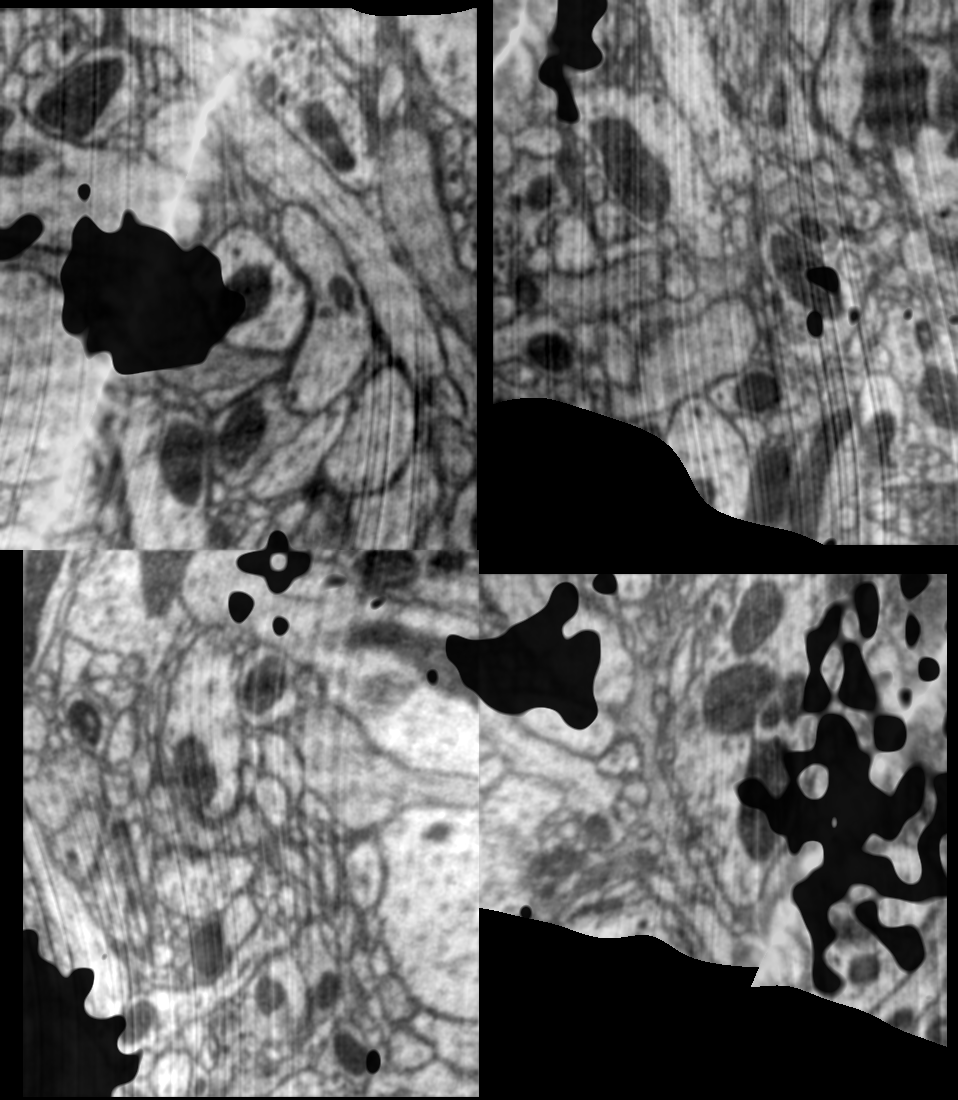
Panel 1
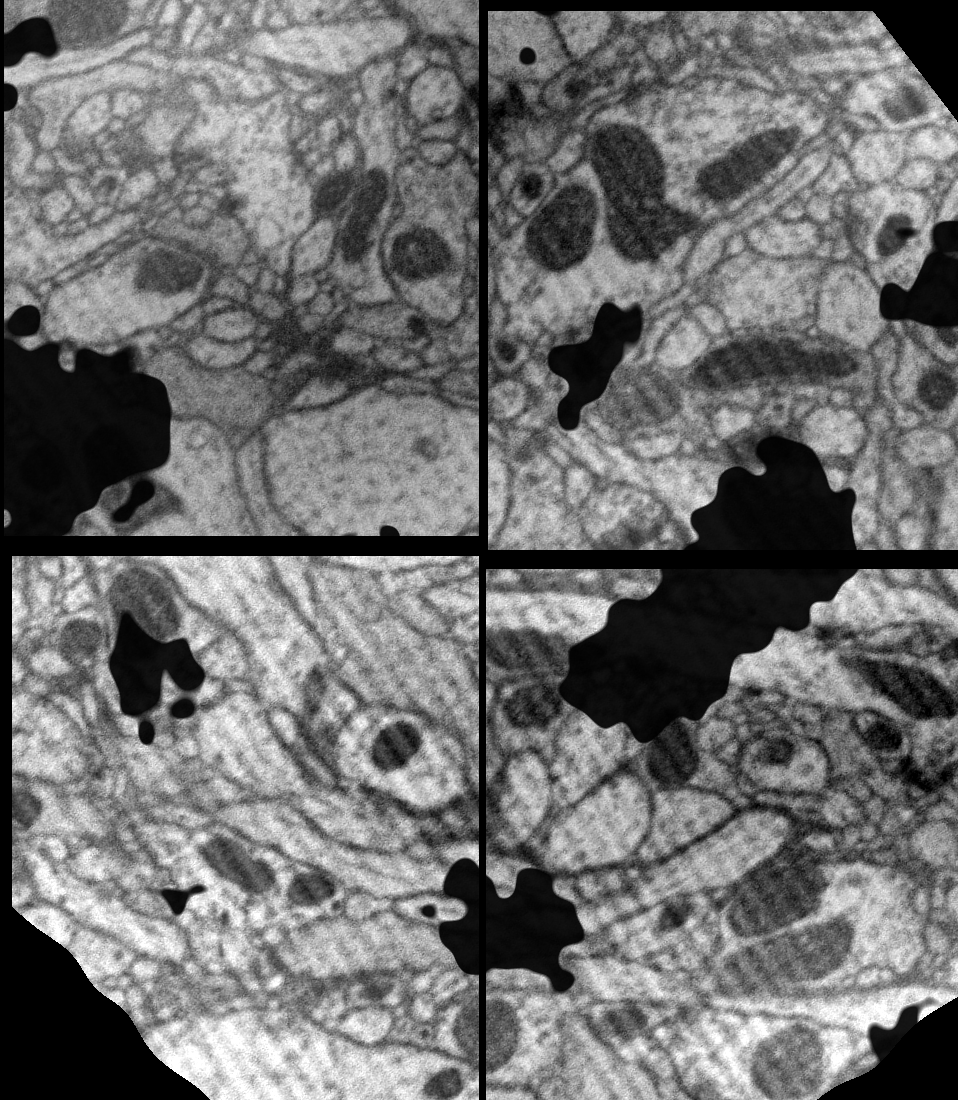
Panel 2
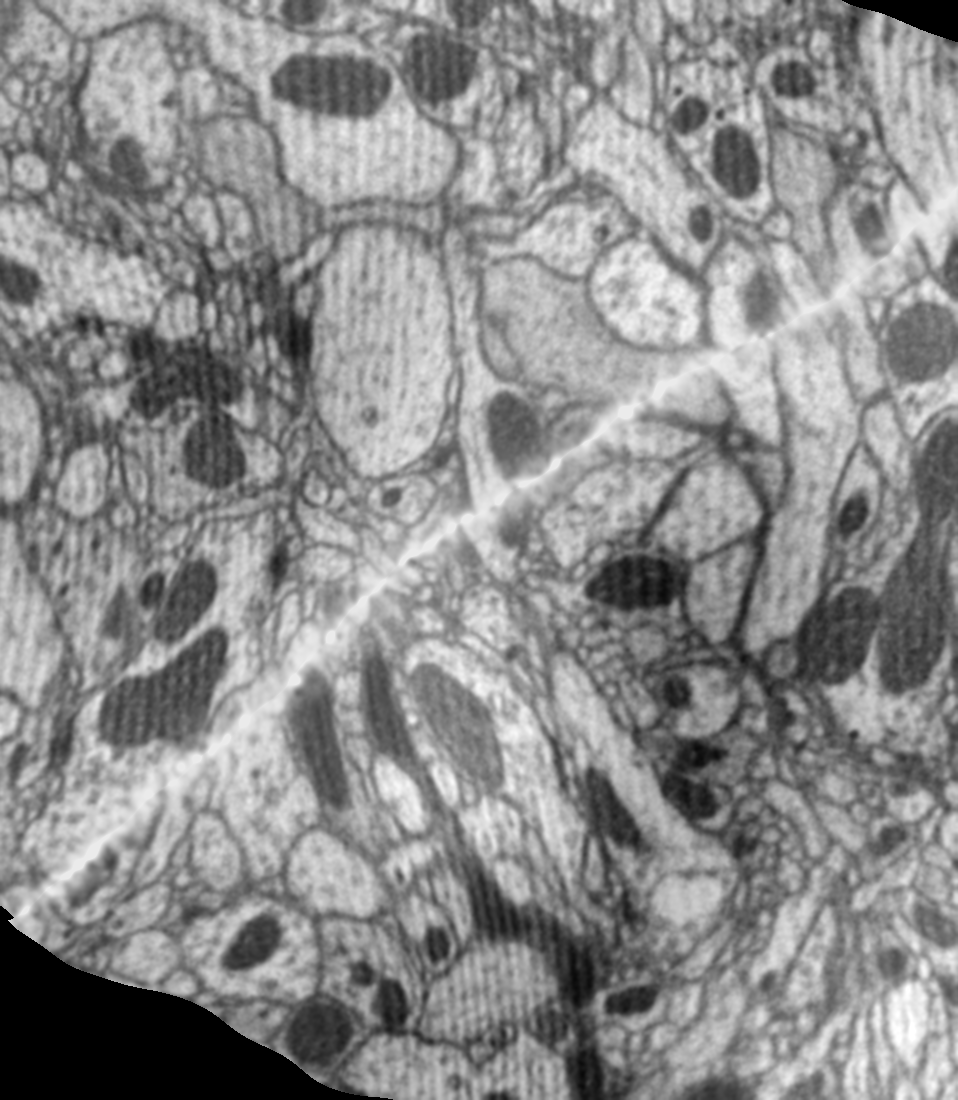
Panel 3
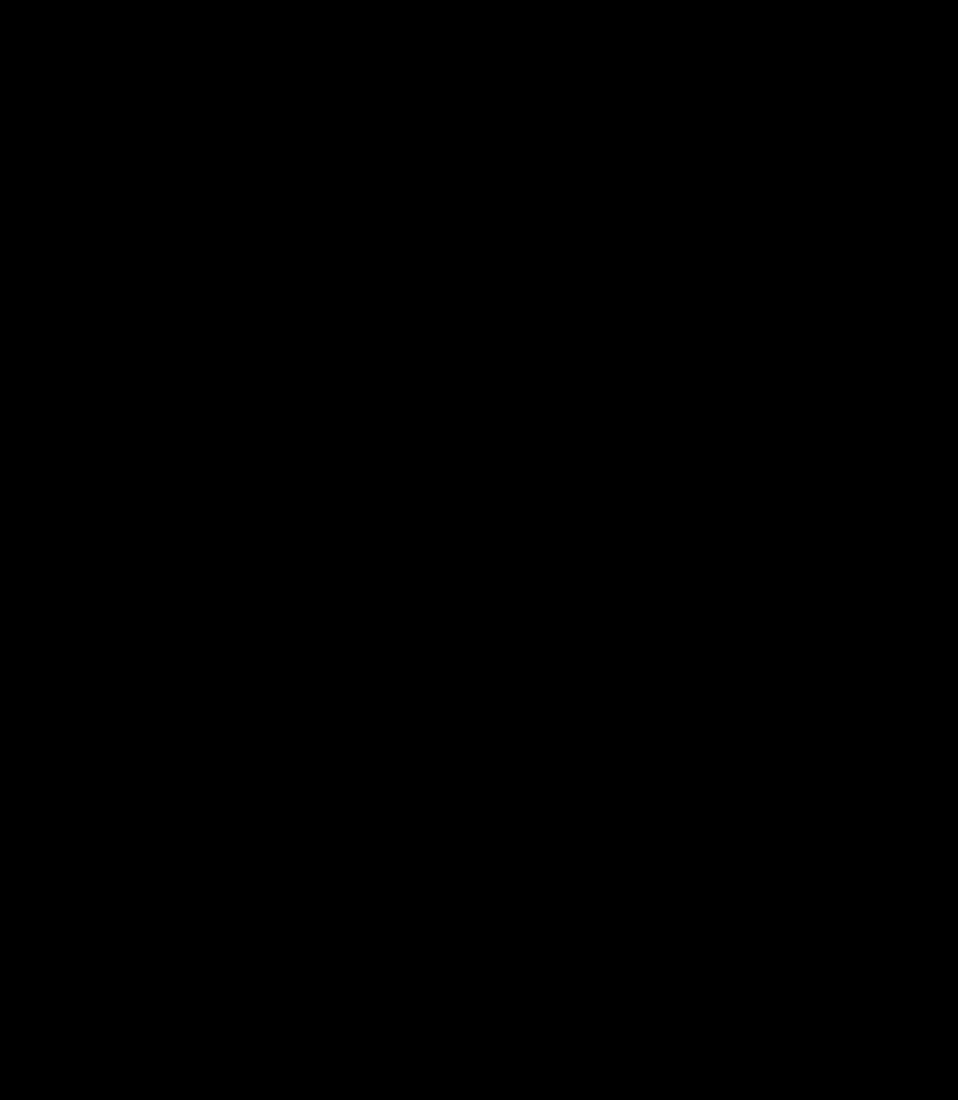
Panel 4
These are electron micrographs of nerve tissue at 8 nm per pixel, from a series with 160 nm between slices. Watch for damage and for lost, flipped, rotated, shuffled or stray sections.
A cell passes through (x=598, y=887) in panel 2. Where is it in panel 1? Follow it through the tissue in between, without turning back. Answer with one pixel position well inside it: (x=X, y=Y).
(x=456, y=449)

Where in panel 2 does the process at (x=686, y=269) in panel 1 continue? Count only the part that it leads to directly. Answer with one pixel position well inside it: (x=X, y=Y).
(x=911, y=534)

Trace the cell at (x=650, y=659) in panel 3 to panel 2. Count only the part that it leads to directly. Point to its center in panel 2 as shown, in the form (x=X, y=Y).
(x=714, y=735)

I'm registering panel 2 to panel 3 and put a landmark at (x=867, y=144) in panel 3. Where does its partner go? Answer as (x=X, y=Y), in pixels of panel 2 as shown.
(x=288, y=1018)

